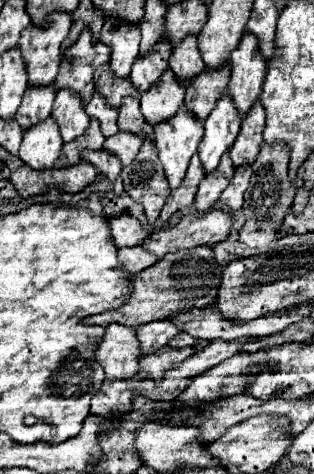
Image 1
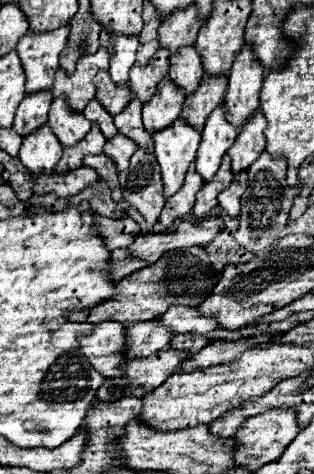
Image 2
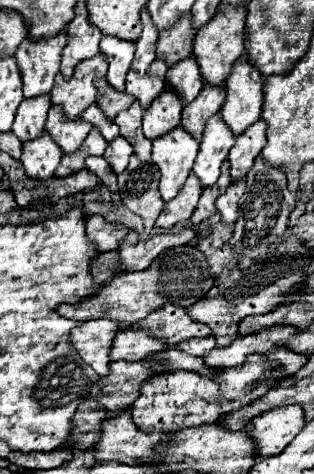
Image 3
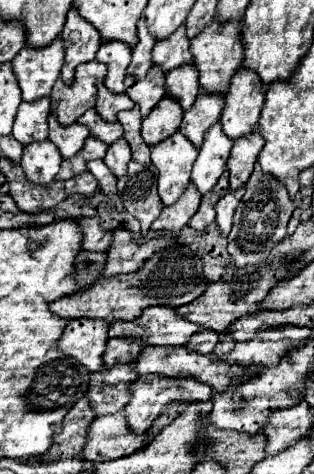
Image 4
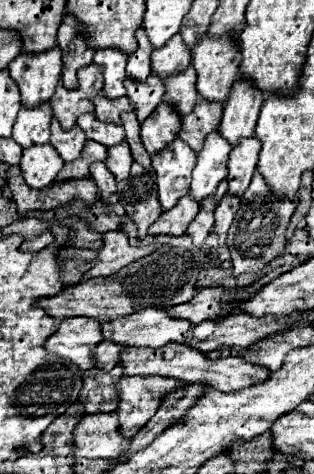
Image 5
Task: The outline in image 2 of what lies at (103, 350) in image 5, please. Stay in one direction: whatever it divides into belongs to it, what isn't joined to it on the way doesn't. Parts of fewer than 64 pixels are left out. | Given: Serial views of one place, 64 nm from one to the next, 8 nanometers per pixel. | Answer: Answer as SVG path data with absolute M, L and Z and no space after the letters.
M158 320L144 322L144 324L132 324L128 328L128 358L144 358L150 354L156 354L158 350L166 348L172 338L172 330Z

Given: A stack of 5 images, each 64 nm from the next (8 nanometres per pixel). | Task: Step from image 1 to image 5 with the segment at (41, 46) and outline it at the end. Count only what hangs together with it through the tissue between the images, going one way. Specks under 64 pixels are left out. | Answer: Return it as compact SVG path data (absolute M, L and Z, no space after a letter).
M58 46L46 52L22 52L10 66L10 76L20 88L22 106L38 106L52 98L62 72L62 52Z

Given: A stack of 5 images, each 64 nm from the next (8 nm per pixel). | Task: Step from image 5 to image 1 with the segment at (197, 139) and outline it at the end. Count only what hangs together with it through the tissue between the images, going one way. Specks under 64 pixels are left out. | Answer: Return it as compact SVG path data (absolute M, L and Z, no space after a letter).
M230 66L224 68L206 68L200 76L194 76L186 88L186 108L198 116L200 122L210 114L218 96L226 90L230 80Z

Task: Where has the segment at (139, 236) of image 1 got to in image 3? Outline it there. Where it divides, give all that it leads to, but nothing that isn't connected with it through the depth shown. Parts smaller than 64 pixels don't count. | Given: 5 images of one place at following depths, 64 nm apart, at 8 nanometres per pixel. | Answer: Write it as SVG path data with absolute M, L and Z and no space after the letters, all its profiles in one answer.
M94 214L86 222L86 232L88 232L88 238L96 242L100 252L108 252L108 250L116 250L122 244L130 228L116 222L106 222L100 214Z

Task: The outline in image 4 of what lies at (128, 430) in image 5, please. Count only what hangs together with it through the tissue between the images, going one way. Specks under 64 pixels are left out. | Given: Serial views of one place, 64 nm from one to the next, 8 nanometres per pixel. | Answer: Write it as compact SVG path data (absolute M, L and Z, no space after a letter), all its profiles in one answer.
M162 374L140 376L140 380L136 380L136 384L130 386L130 392L132 392L132 400L124 410L128 416L128 424L136 434L144 434L146 430L150 430L154 420L166 412L166 406L174 402L202 404L198 414L208 416L212 412L212 396L216 394L216 390L212 390L208 384L198 382L194 376L174 376L172 378L172 376L162 376Z

